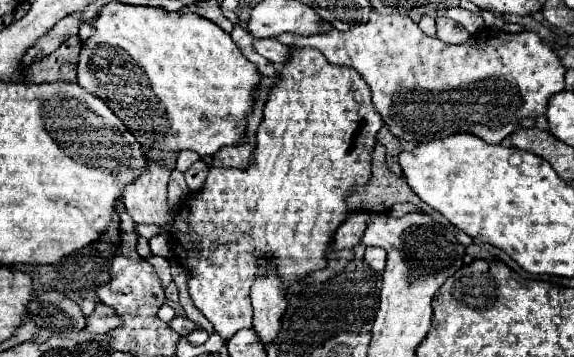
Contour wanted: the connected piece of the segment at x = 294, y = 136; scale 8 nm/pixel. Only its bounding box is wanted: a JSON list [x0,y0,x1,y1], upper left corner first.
[121,49,383,339]

